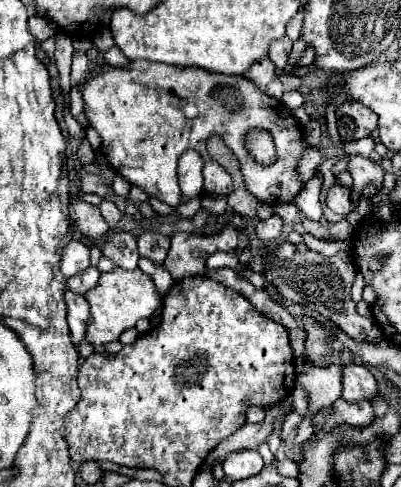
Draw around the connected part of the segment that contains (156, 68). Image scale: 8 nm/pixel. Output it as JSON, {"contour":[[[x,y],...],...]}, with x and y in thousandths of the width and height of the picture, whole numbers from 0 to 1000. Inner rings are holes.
{"contour":[[[324,127],[314,140],[259,131],[209,164],[204,193],[214,242],[249,275],[249,308],[279,345],[329,382],[344,382],[369,402],[389,402],[419,423],[449,419],[439,345],[444,324],[464,308],[489,308],[509,329],[504,402],[564,407],[584,394],[574,357],[514,308],[514,287],[529,275],[549,275],[564,300],[584,312],[599,333],[613,390],[643,415],[673,423],[723,419],[753,390],[743,337],[758,320],[763,287],[738,242],[698,205],[673,201],[608,156],[514,152],[514,144],[439,144],[434,136],[384,127]],[[464,218],[484,222],[484,238],[459,230]],[[633,263],[678,275],[688,329],[668,341],[638,333],[613,304],[618,267]]]}

